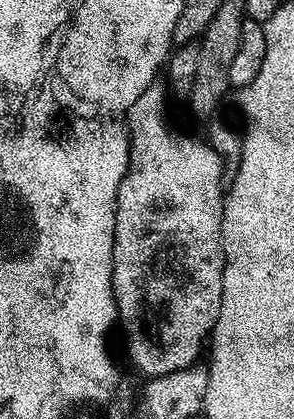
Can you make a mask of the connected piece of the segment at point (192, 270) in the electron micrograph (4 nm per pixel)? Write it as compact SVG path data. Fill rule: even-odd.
M153 83L134 99L126 118L130 138L128 170L118 187L114 255L112 256L112 290L116 300L119 328L124 328L128 357L151 379L174 371L191 369L197 364L222 307L224 282L224 244L222 215L225 186L221 185L224 166L207 140L187 137L168 126L164 110L163 84Z

